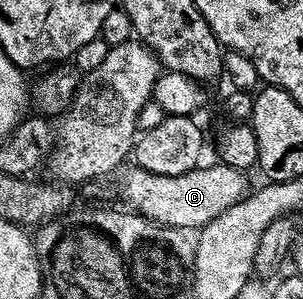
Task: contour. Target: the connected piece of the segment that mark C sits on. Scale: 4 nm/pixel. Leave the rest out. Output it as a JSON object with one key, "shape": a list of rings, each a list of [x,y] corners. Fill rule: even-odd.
{"shape":[[[126,163],[117,170],[118,189],[129,208],[140,217],[166,225],[170,229],[201,231],[216,215],[224,215],[228,207],[240,203],[248,192],[247,174],[236,167],[213,163],[205,169],[199,167],[184,175],[152,175],[144,167]]]}

